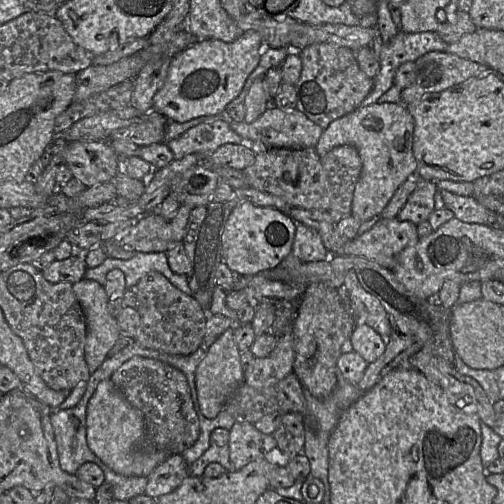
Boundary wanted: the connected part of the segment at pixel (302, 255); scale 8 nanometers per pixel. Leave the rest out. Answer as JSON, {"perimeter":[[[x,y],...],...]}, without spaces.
{"perimeter":[[[293,221],[296,227],[292,253],[302,263],[324,261],[330,259],[318,232],[300,222]]]}

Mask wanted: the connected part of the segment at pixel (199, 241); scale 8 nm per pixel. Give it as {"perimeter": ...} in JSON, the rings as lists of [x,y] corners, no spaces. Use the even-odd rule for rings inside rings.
{"perimeter":[[[211,202],[194,207],[188,218],[182,240],[188,257],[187,282],[192,296],[208,313],[216,288],[216,269],[222,260],[222,235],[226,221],[232,211],[227,202]]]}

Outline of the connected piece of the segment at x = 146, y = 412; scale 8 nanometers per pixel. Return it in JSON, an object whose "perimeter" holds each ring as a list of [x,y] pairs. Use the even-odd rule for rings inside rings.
{"perimeter":[[[135,356],[122,364],[110,379],[128,402],[143,414],[145,436],[139,445],[143,450],[182,454],[196,442],[200,434],[199,419],[183,372],[159,360]]]}

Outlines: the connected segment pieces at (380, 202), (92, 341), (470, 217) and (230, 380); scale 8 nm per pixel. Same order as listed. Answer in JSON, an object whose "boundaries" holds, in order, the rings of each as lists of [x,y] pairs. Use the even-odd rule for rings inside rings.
{"boundaries":[[[[383,103],[360,106],[325,128],[315,146],[318,156],[325,156],[336,146],[353,146],[361,159],[361,174],[355,185],[351,215],[366,222],[379,216],[395,191],[413,173],[417,162],[413,154],[414,120],[406,106],[400,103]]],[[[83,278],[72,284],[73,291],[82,306],[86,317],[87,333],[85,343],[85,360],[90,374],[94,373],[109,357],[109,352],[121,337],[116,317],[109,310],[109,297],[103,285]]],[[[447,190],[440,193],[444,208],[451,210],[458,220],[482,225],[497,222],[497,213],[482,206],[473,196],[460,196]]],[[[233,328],[227,329],[206,351],[199,363],[195,382],[200,409],[207,418],[214,418],[225,408],[225,404],[235,390],[244,382],[244,370],[240,361]]]]}

